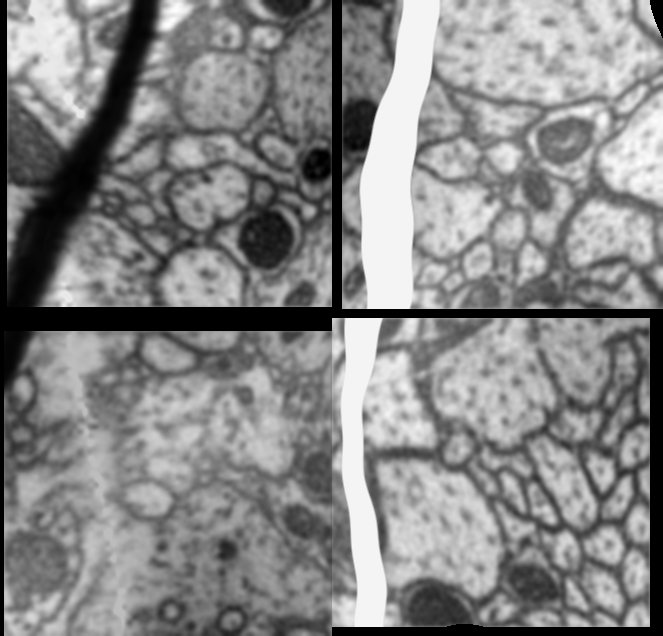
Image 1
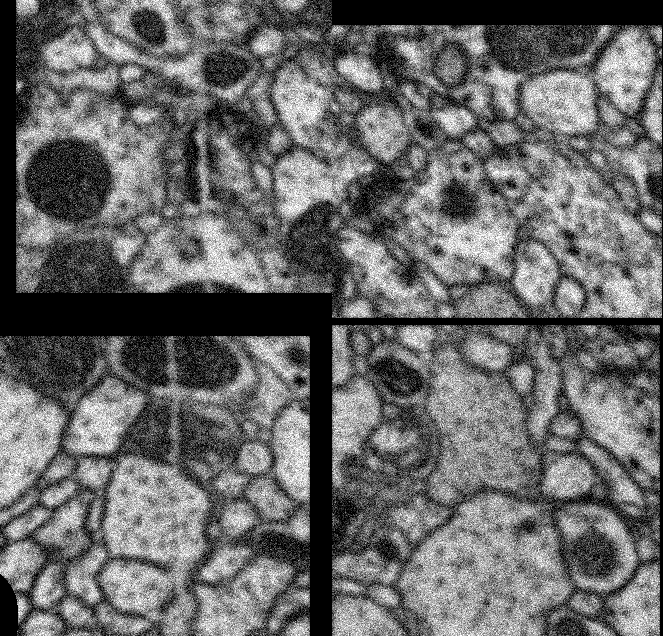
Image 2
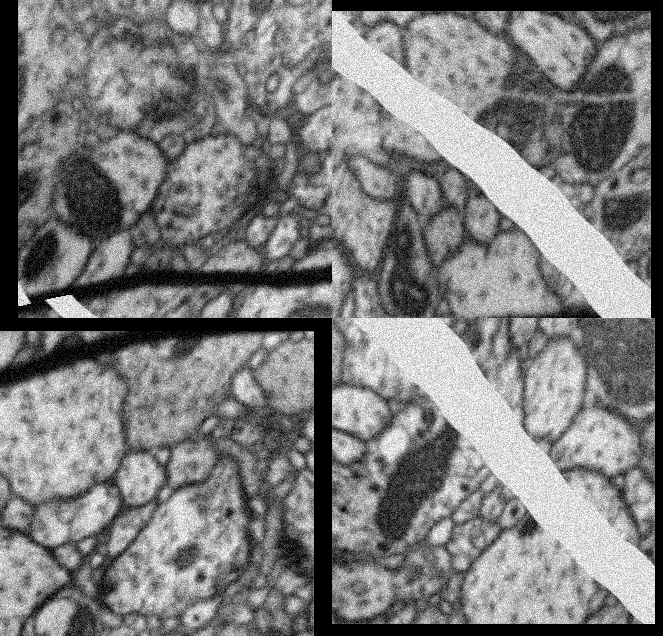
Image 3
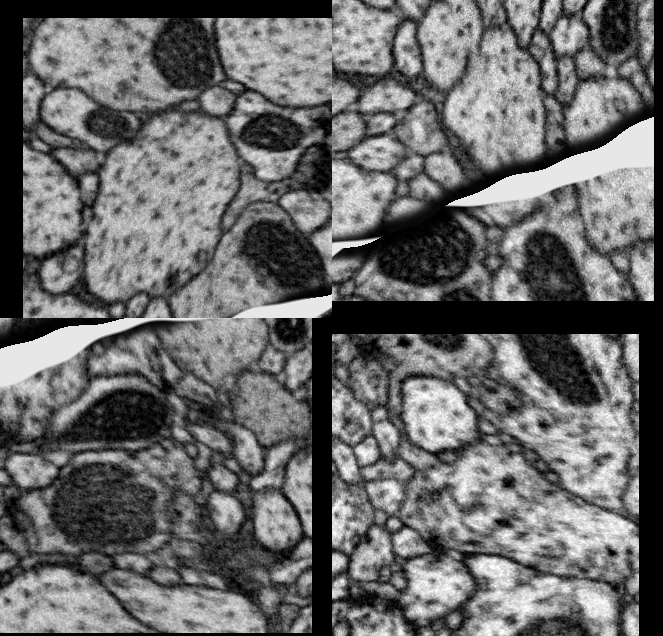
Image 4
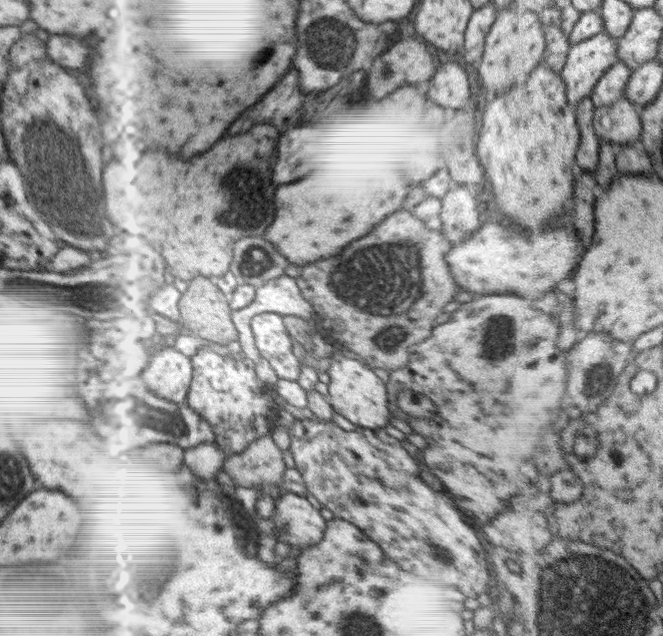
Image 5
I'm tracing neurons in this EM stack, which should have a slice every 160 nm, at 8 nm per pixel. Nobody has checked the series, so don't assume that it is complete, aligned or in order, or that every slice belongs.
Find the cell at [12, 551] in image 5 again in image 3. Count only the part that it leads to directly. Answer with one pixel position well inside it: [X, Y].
[594, 440]

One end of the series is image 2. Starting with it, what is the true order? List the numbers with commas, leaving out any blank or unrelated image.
2, 3, 1, 5, 4

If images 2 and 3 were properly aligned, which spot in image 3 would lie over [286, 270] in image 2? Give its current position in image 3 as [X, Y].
[44, 144]

